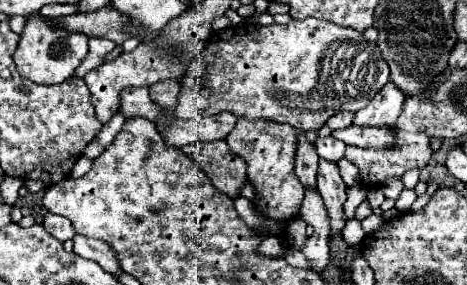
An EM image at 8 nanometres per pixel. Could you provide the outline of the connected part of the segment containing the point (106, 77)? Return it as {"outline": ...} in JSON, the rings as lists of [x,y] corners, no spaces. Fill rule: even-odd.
{"outline":[[[136,47],[132,53],[122,53],[112,63],[104,63],[98,69],[92,69],[84,77],[84,81],[92,91],[98,119],[102,119],[102,123],[108,123],[112,119],[112,115],[120,109],[120,93],[126,87],[144,87],[144,85],[152,85],[152,83],[180,77],[180,75],[182,75],[182,59],[178,59],[178,57],[176,59],[158,59],[158,55],[150,55],[150,51],[146,51],[146,47]]]}

